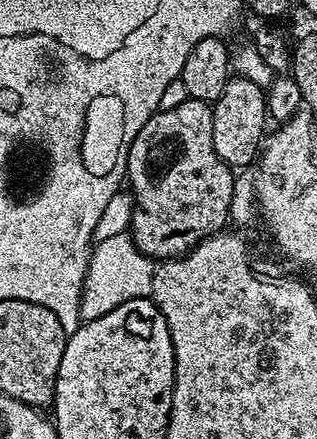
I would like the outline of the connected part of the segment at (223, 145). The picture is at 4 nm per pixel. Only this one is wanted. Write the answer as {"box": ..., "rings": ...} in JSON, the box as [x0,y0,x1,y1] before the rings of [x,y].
{"box":[211,75,269,170],"rings":[[[232,75],[227,81],[225,90],[221,90],[221,98],[213,101],[211,117],[213,118],[213,150],[217,150],[220,158],[232,170],[243,170],[254,165],[260,155],[265,133],[268,131],[267,124],[269,125],[264,89],[259,88],[257,82],[249,82],[247,76]]]}

